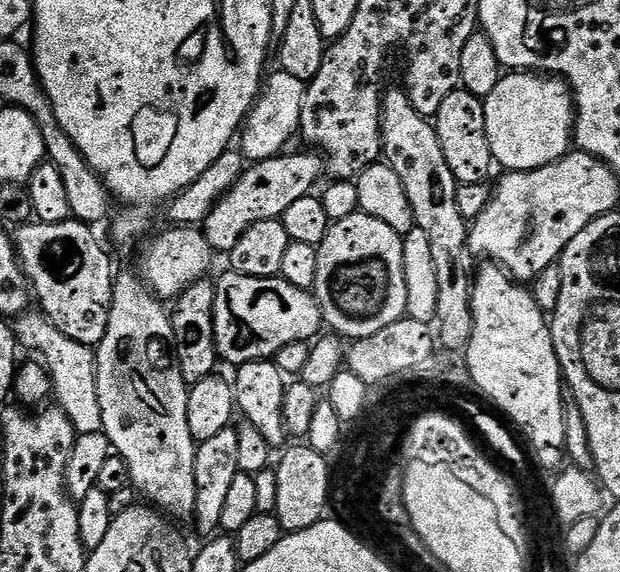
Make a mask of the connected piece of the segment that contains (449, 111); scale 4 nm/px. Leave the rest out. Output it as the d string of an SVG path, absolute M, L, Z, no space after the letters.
M462 87L453 91L441 103L441 111L433 119L433 124L441 151L445 151L445 163L449 163L449 171L453 171L456 182L459 185L469 183L484 183L491 173L493 158L489 147L489 135L485 131L485 107L484 98L473 95L469 90Z

